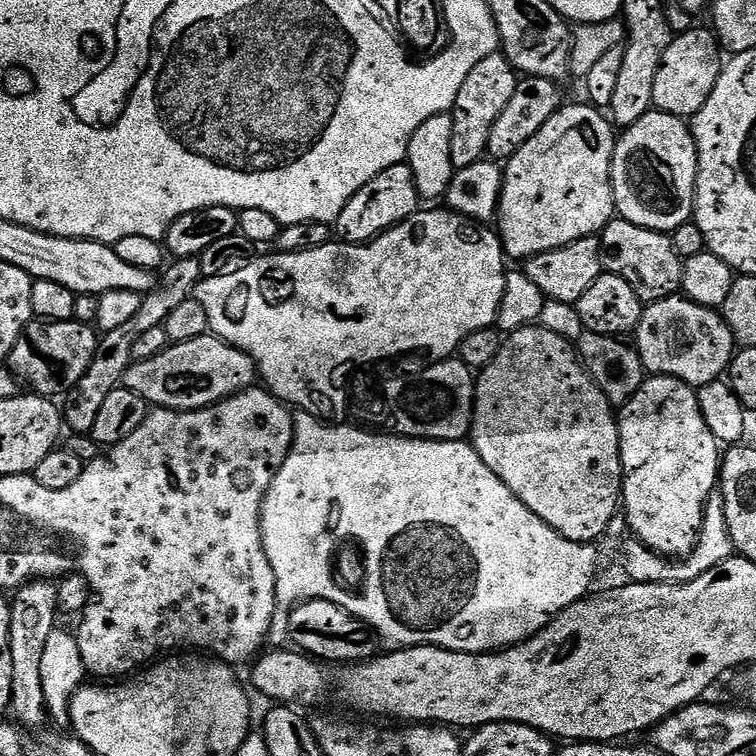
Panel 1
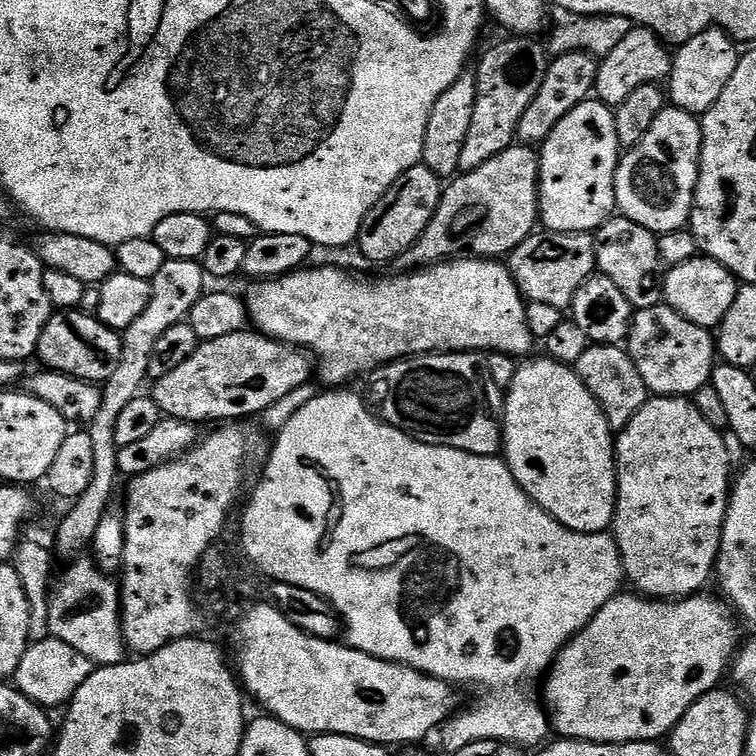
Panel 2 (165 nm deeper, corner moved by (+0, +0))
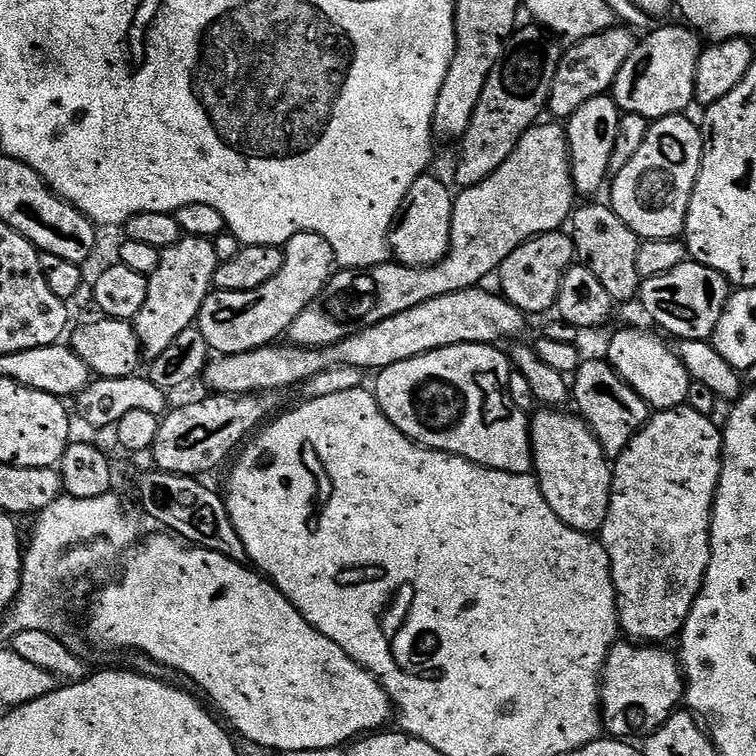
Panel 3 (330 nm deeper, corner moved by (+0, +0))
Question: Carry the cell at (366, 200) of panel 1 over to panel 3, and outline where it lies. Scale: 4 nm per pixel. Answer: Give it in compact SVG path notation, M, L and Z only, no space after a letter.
M432 175L420 176L414 182L414 186L410 186L400 215L392 225L391 255L395 263L405 264L408 268L434 266L450 250L454 192L451 187L448 189L438 177Z

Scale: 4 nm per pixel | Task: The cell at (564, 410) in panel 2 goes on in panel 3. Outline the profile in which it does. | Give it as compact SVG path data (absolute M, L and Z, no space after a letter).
M540 410L537 416L530 420L532 430L532 462L534 475L546 502L550 502L550 510L579 532L589 534L599 533L600 527L606 522L606 514L610 506L612 493L612 469L609 457L604 455L602 446L596 440L596 435L588 428L588 424L579 415L564 412L568 410Z

